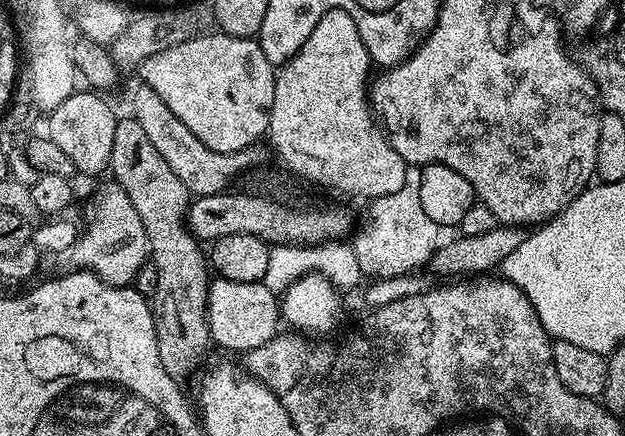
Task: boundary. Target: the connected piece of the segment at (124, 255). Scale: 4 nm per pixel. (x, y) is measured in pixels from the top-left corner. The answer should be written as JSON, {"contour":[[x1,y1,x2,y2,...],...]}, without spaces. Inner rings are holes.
{"contour":[[118,184,110,185,100,188,99,195,95,198,95,215,92,216,88,226,86,224,82,227,75,245,69,251,69,258,73,264,72,267,89,270,110,286,125,286,134,283,135,274,141,268,141,264,148,261,147,233,143,227,141,216,137,216,137,208,133,208,133,200,129,200,129,196]]}

